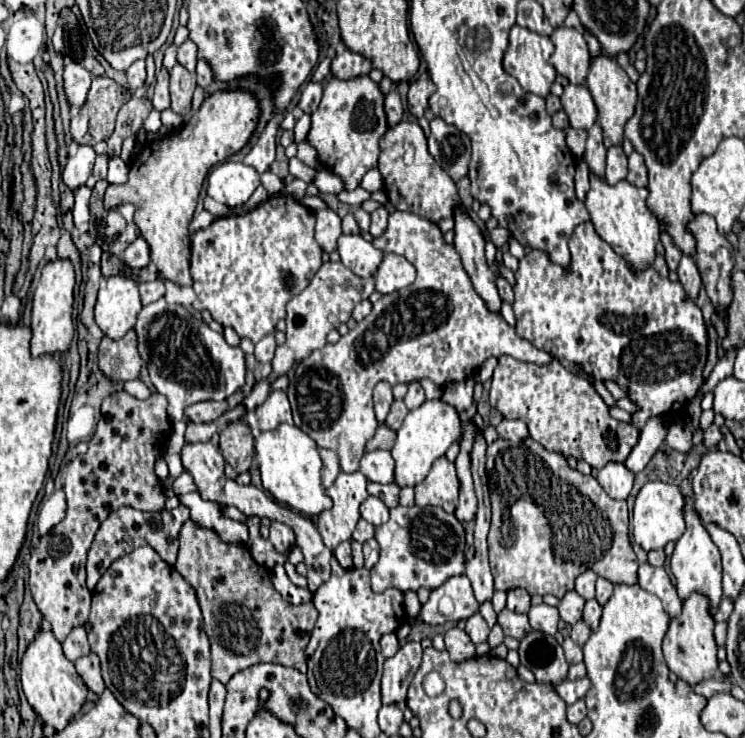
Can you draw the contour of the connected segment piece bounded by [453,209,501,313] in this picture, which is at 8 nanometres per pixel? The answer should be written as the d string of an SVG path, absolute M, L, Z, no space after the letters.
M457 209L455 215L455 249L461 255L463 267L473 281L473 289L487 303L489 311L501 311L501 297L497 293L497 273L485 261L485 239L475 221L465 209Z

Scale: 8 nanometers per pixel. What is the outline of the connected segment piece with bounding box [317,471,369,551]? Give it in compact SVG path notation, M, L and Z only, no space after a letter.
M339 473L335 483L327 489L333 499L333 509L323 511L317 521L317 529L323 543L333 551L339 543L349 541L359 521L359 505L369 497L367 477L363 473Z

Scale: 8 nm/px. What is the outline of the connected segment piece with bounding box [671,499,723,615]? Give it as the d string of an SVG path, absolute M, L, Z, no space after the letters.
M685 499L685 521L687 521L687 531L683 537L675 543L675 551L671 555L671 573L675 575L675 587L677 595L681 601L685 601L691 593L705 595L709 599L709 613L715 615L723 597L721 589L721 555L717 545L711 541L709 533L705 531L699 515L695 513L693 499Z

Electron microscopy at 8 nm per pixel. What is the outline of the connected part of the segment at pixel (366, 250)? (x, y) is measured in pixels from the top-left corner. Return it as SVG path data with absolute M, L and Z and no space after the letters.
M341 235L339 253L341 263L359 277L373 277L383 259L383 253L361 235Z

